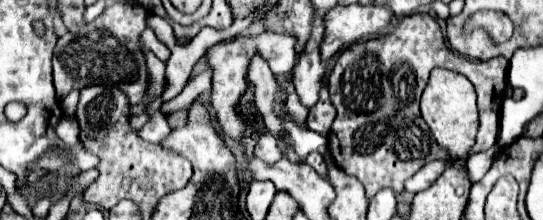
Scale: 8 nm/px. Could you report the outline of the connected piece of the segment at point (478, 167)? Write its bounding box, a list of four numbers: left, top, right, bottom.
[468,146,498,184]

